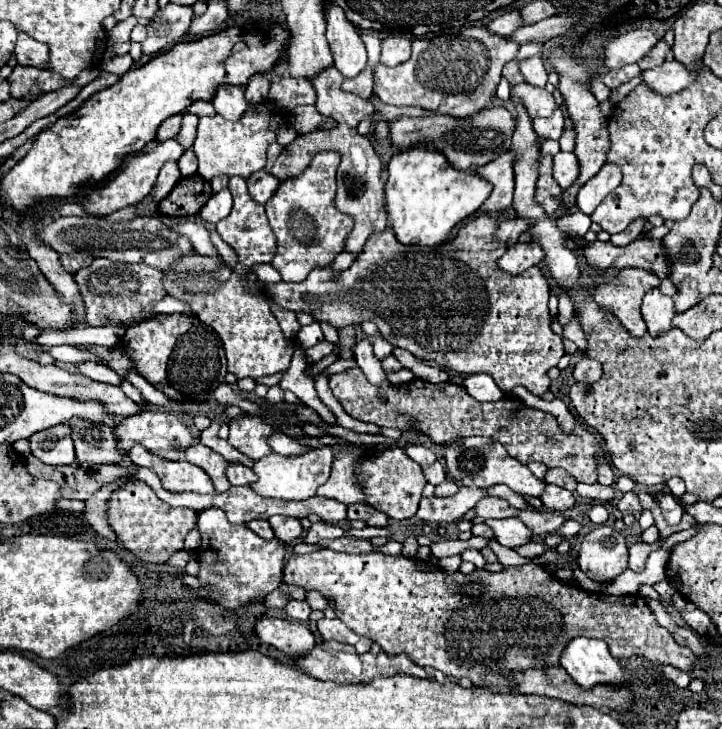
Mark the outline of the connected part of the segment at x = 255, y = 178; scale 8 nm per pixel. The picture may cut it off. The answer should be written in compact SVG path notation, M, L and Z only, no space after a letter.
M260 170L260 172L254 172L250 178L248 178L248 190L250 190L250 196L254 198L254 202L258 204L266 204L274 192L278 190L280 186L280 180L274 178L272 174Z

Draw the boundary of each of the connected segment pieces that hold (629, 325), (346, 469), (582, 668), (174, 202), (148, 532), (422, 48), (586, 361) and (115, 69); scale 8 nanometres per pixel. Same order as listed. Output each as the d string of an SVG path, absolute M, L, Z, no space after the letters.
M622 268L620 274L596 286L596 302L604 308L610 308L624 328L634 336L646 334L646 324L641 314L644 294L660 284L660 278L642 268Z
M350 448L348 452L338 452L332 462L332 474L328 482L324 482L316 490L316 496L334 498L346 506L366 502L364 490L356 480L356 470L358 470L358 464L364 460L364 456L366 454L360 454L354 448Z
M574 638L562 652L560 666L572 676L576 684L586 690L596 684L630 684L630 672L608 652L604 640Z
M198 174L182 178L174 190L160 202L160 214L172 218L186 218L200 212L200 208L210 200L212 188Z
M144 482L126 484L124 490L112 494L112 498L108 500L108 522L112 530L118 534L124 548L134 552L144 562L162 564L170 558L170 554L182 550L188 532L196 524L196 516L198 514L192 508L168 506L166 502L156 498L156 492Z
M484 26L466 28L458 34L414 38L412 56L408 62L386 68L378 64L374 70L374 96L394 106L418 106L436 114L472 116L484 110L496 96L496 86L502 78L506 62L518 52L516 42L508 42Z
M582 356L582 360L574 366L574 378L578 382L596 382L602 376L602 364L594 358L586 358Z
M122 54L122 56L114 56L114 58L110 58L108 62L104 60L102 62L102 68L104 70L108 70L108 72L112 72L112 74L124 74L124 72L128 72L130 68L132 68L132 56L130 54Z

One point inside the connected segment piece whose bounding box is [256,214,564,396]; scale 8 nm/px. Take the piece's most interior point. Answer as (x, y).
(476, 318)

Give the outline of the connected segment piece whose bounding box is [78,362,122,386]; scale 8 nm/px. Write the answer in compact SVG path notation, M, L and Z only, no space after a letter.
M84 362L84 364L78 364L78 370L80 374L96 380L96 382L106 382L106 384L118 384L122 382L122 378L108 366L102 366L102 364L94 364L94 362Z

